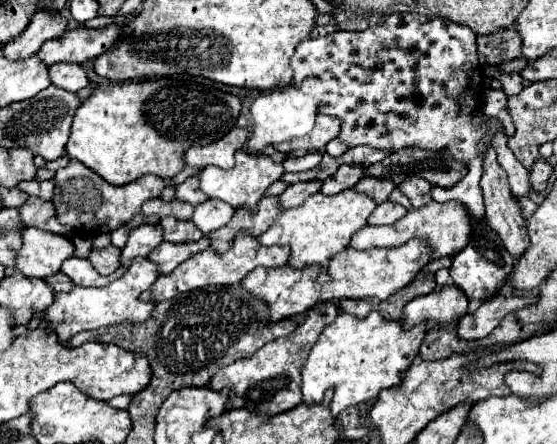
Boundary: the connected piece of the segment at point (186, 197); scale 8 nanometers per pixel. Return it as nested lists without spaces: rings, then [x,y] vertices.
[[[193,175],[189,179],[185,179],[185,183],[181,183],[175,191],[175,199],[177,201],[185,201],[185,203],[191,203],[191,205],[197,205],[197,203],[203,203],[207,201],[205,193],[199,191],[199,177]]]

